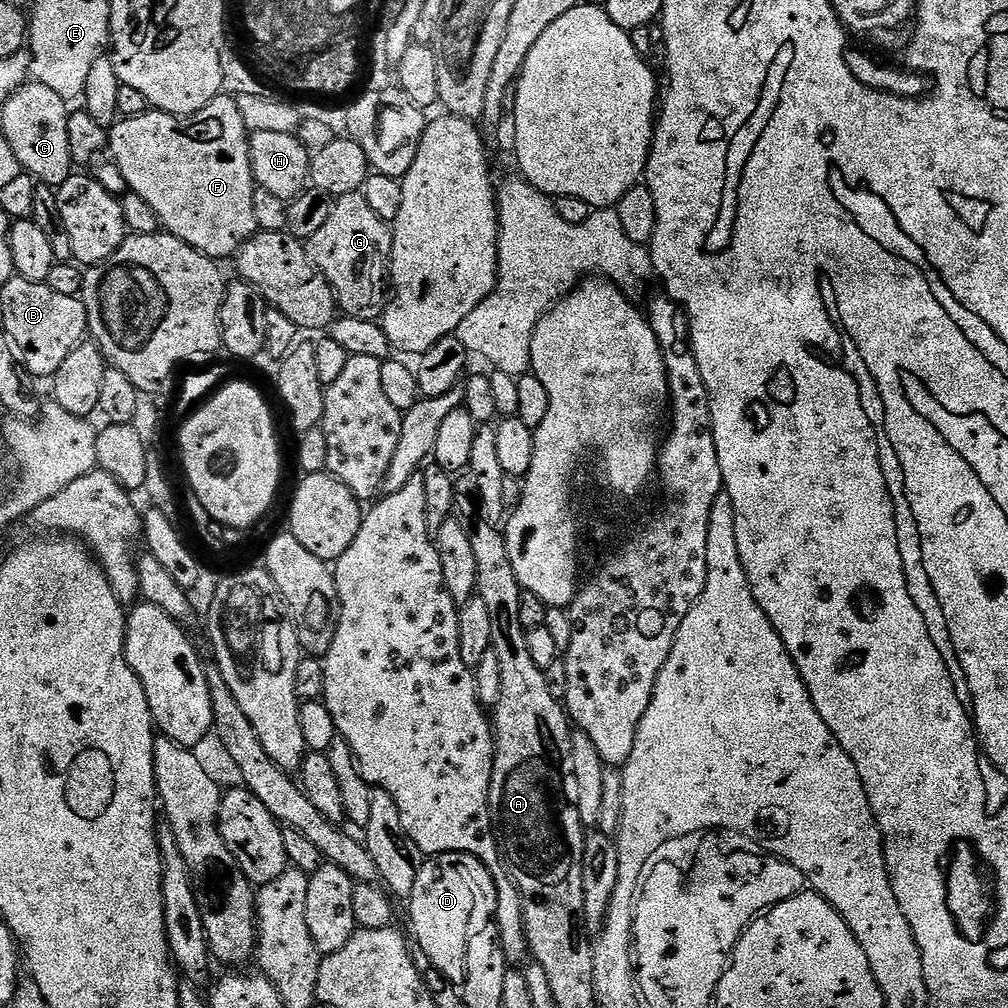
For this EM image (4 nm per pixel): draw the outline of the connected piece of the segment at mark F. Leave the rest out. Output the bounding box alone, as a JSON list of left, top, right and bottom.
[110,94,258,258]

